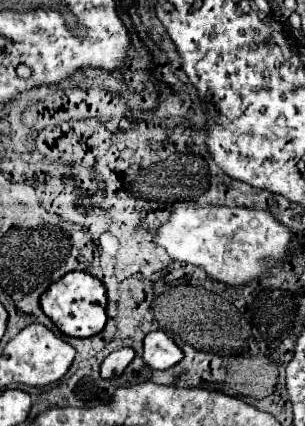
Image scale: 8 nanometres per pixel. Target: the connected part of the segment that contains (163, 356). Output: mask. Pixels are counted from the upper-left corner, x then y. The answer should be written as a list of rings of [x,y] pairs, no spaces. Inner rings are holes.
[[[152,331],[144,339],[144,363],[152,369],[170,369],[182,359],[182,351],[178,345],[164,333],[164,331]]]

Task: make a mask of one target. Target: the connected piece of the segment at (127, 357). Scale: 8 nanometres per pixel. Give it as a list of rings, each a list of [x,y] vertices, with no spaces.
[[[118,349],[112,351],[104,361],[102,361],[102,379],[112,379],[116,375],[122,375],[122,371],[130,365],[130,361],[134,359],[134,349]]]

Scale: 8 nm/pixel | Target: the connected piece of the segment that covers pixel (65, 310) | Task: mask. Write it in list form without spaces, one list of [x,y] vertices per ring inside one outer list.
[[[74,271],[52,283],[48,291],[44,291],[44,295],[40,297],[40,307],[68,337],[92,337],[100,333],[106,325],[106,289],[102,281],[98,281],[90,273]]]

